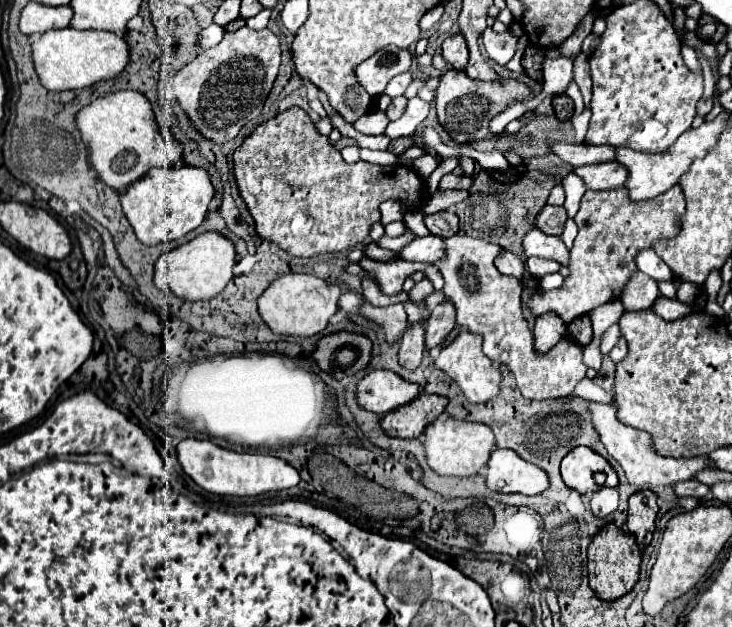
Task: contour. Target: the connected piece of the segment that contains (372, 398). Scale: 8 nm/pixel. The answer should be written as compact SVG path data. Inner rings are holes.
M372 370L358 382L358 404L378 414L410 404L418 394L418 384L412 384L390 370Z

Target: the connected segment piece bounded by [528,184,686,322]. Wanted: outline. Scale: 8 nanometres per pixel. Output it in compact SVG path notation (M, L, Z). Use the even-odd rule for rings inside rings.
M676 184L668 192L644 200L634 202L628 196L624 186L614 190L586 190L580 202L580 210L576 214L578 236L570 250L568 270L570 274L564 278L564 284L556 290L534 294L528 308L534 316L544 312L556 312L564 322L572 322L578 316L584 316L598 306L620 298L624 286L628 284L630 276L638 272L636 268L636 252L644 248L652 248L656 240L670 240L680 234L680 214L686 210L686 200L682 188Z

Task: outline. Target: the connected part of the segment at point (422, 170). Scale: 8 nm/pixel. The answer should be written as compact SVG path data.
M427 153L414 161L413 168L423 179L426 179L439 164L440 161L437 157Z

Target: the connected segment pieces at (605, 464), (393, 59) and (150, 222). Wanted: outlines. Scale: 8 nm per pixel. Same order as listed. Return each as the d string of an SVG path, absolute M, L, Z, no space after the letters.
M576 446L572 452L564 456L560 466L562 480L566 482L566 486L572 490L578 490L580 494L592 494L600 488L592 478L596 470L606 472L608 478L604 486L618 486L616 470L610 466L610 462L604 456L600 456L598 452L592 452L592 448Z
M388 46L378 50L368 60L364 60L356 68L356 76L370 96L380 96L388 80L392 80L402 72L408 72L410 66L412 66L412 56L408 50Z
M184 164L152 168L144 178L136 180L124 194L120 194L120 202L138 240L142 244L160 244L166 240L178 240L186 232L198 228L208 214L208 204L214 198L214 192L216 190L204 168Z

